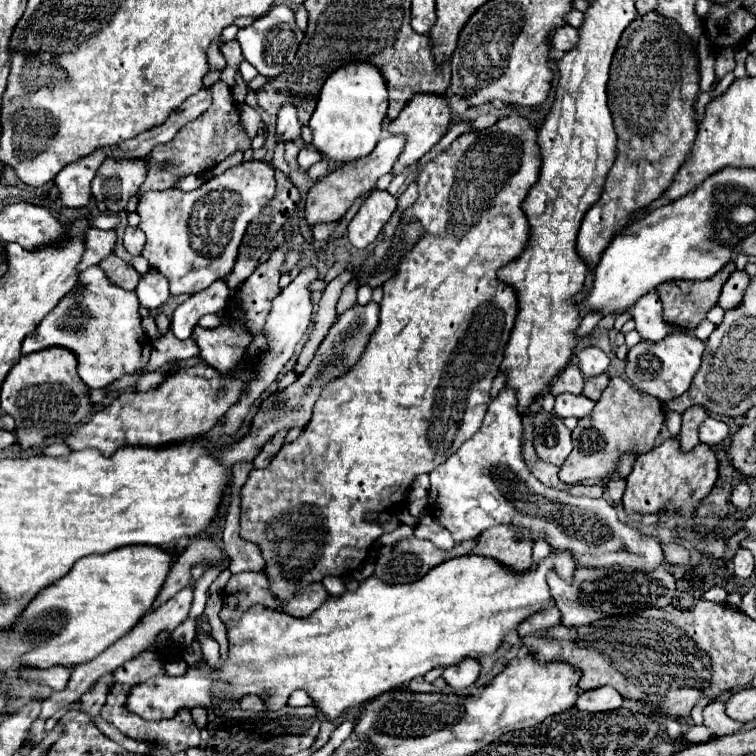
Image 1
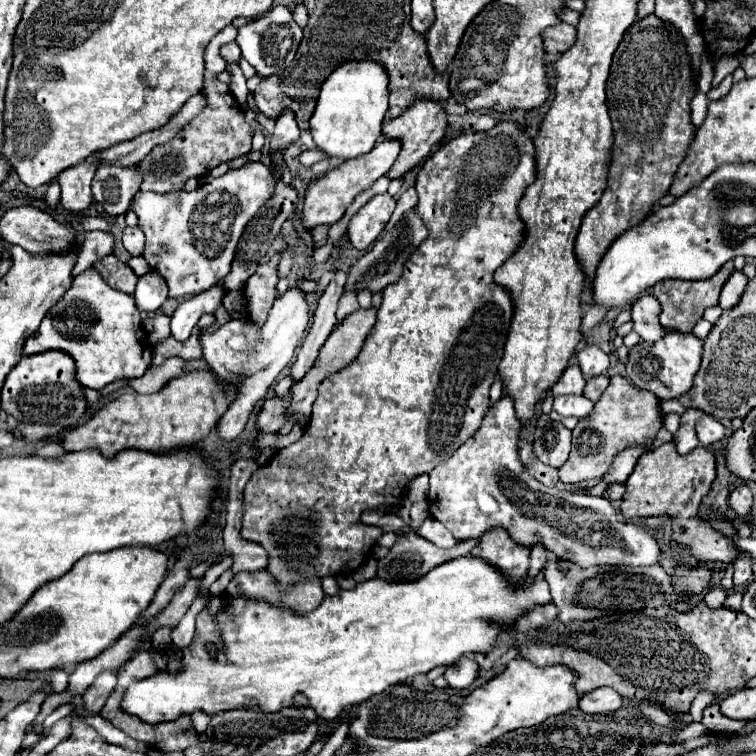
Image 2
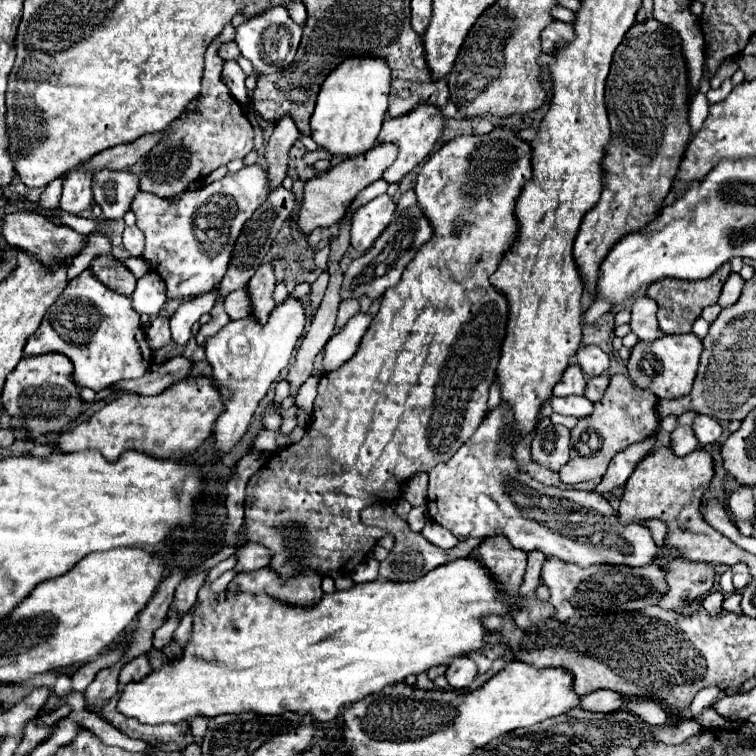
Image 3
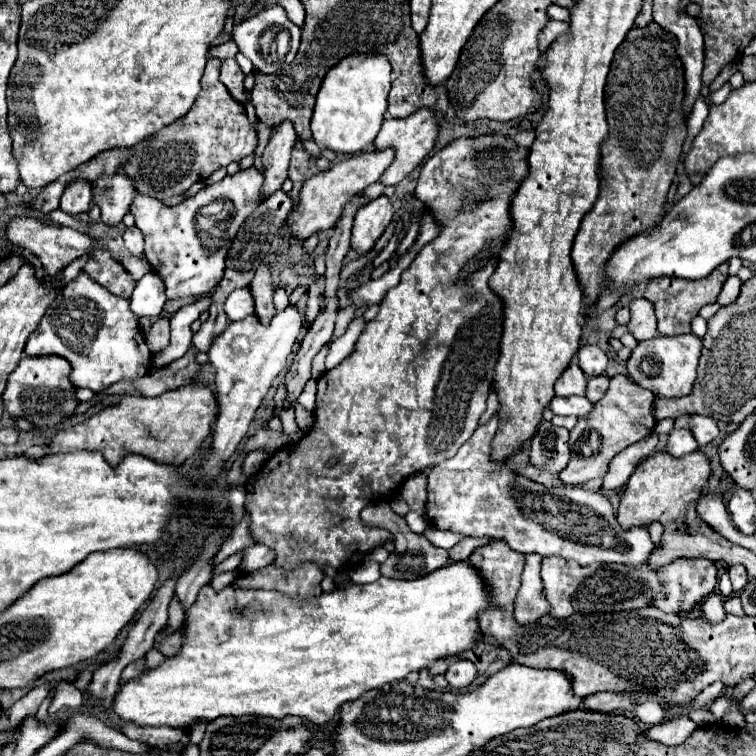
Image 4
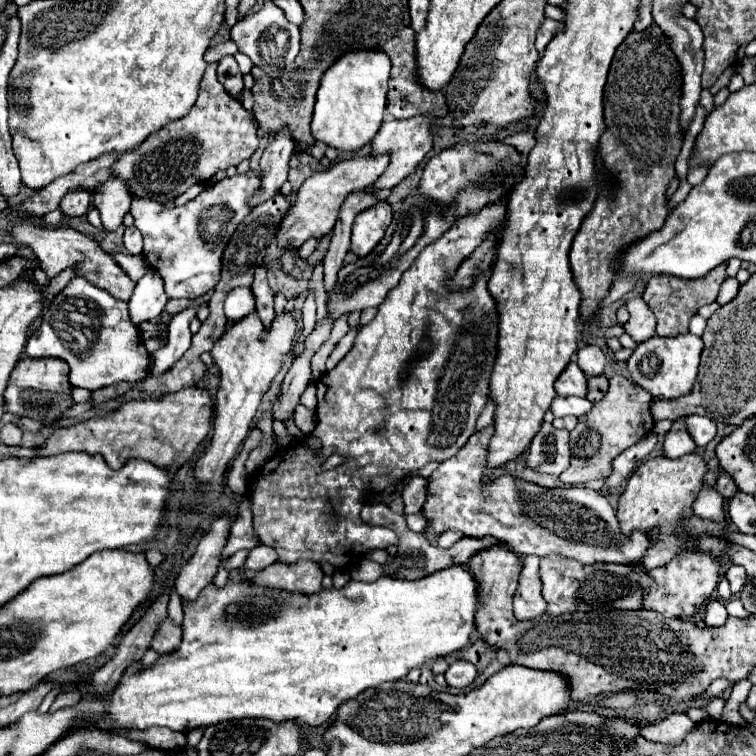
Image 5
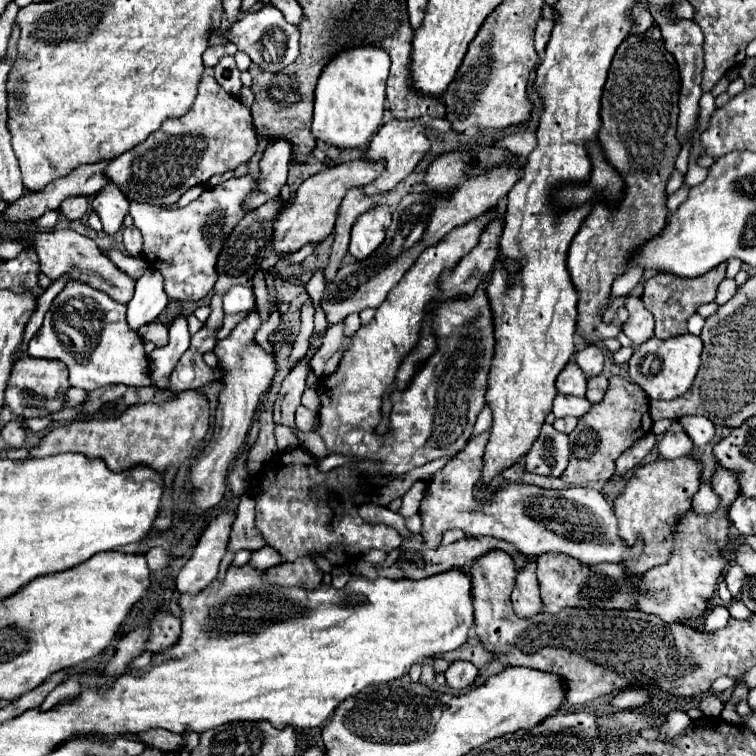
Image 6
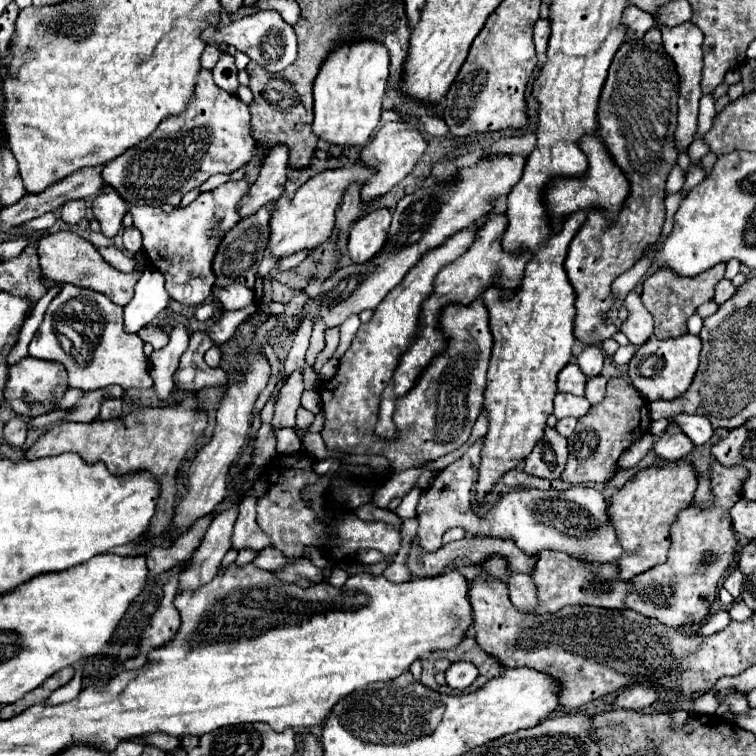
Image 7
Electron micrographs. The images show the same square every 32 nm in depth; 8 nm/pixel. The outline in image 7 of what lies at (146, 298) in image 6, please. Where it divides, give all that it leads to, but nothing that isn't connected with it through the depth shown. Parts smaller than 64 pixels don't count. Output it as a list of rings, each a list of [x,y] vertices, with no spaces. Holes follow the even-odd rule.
[[[146,268],[136,284],[134,298],[124,306],[126,330],[138,332],[140,328],[152,324],[154,318],[166,308],[168,300],[162,272],[156,268]]]

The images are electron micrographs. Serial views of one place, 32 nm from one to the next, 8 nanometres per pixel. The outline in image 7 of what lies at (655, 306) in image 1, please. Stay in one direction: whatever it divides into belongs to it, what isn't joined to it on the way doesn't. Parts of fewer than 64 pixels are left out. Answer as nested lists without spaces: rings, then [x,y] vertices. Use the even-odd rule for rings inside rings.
[[[630,292],[624,300],[624,306],[628,308],[630,316],[628,320],[622,324],[622,332],[626,334],[626,338],[634,344],[634,346],[640,346],[644,344],[652,332],[654,332],[654,320],[652,320],[652,314],[644,308],[642,300],[638,298],[636,292]]]

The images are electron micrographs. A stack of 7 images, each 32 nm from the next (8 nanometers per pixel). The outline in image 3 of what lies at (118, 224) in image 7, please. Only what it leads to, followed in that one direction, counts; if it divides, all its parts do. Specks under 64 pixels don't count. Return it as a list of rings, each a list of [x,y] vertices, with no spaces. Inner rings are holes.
[[[102,168],[94,174],[92,192],[96,204],[102,206],[104,218],[116,220],[130,210],[130,202],[138,192],[138,182],[138,176],[128,170]]]

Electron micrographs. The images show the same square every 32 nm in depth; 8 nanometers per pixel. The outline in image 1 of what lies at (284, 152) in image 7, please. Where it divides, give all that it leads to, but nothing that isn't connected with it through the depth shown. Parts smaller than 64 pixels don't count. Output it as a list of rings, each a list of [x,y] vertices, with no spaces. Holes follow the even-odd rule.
[[[286,102],[280,112],[278,112],[278,120],[276,120],[276,134],[278,140],[296,140],[300,138],[300,122],[298,122],[298,110],[294,104]]]

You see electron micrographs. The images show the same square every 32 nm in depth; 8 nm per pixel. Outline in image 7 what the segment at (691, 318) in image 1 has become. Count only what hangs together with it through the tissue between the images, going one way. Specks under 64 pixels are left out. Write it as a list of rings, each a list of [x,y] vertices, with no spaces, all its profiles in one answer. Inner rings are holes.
[[[716,264],[716,268],[710,268],[708,272],[702,272],[700,276],[694,276],[694,278],[676,276],[674,272],[668,272],[668,270],[656,270],[652,276],[648,276],[642,284],[644,286],[642,302],[646,310],[654,316],[656,338],[666,340],[666,338],[678,338],[686,334],[688,316],[692,316],[700,304],[714,300],[714,288],[724,278],[724,272],[726,272],[726,264]]]

